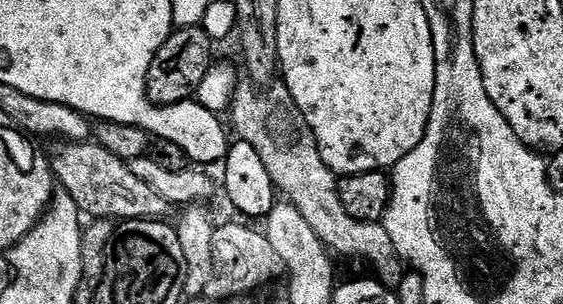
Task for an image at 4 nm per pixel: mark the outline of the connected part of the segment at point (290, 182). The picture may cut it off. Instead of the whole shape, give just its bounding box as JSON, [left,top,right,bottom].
[232,80,404,288]

